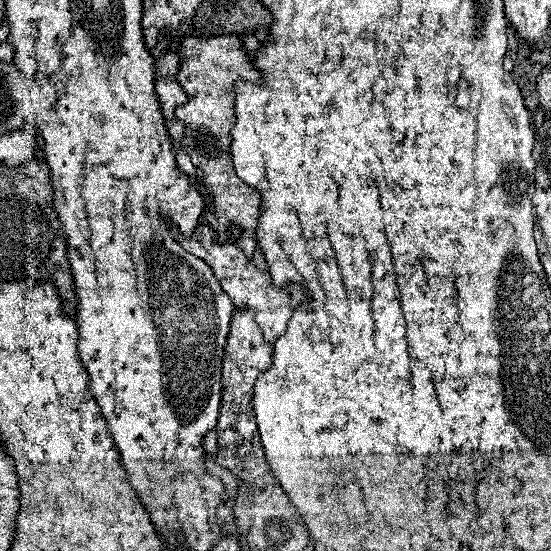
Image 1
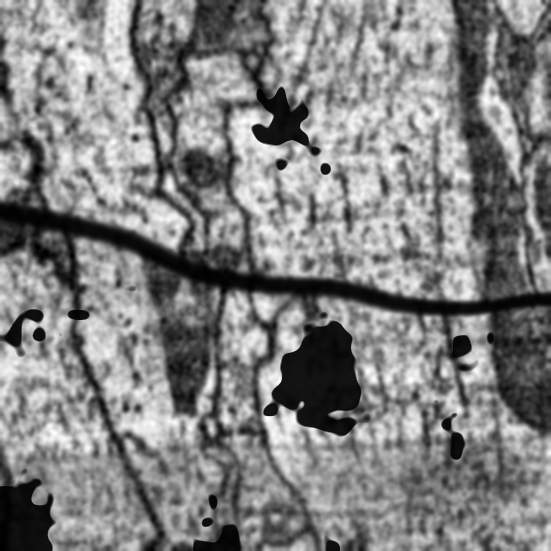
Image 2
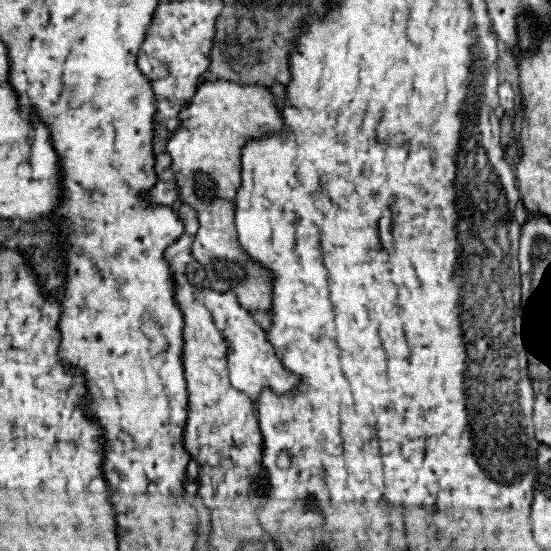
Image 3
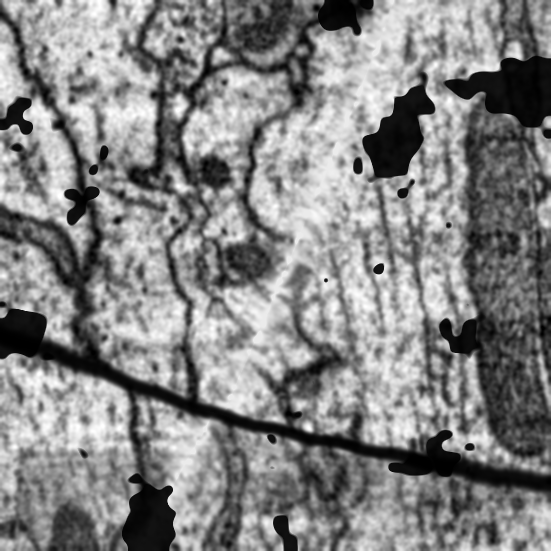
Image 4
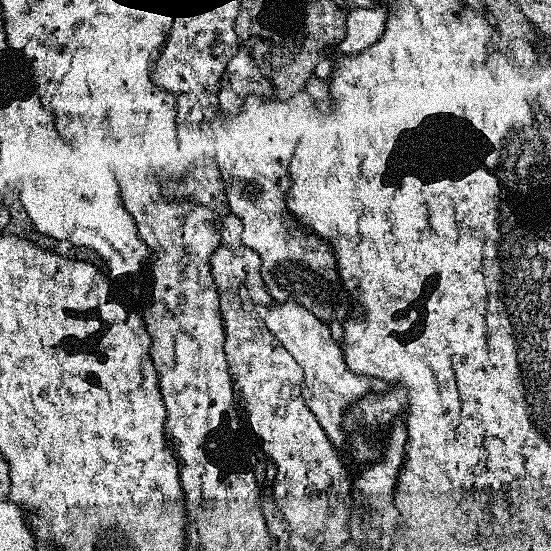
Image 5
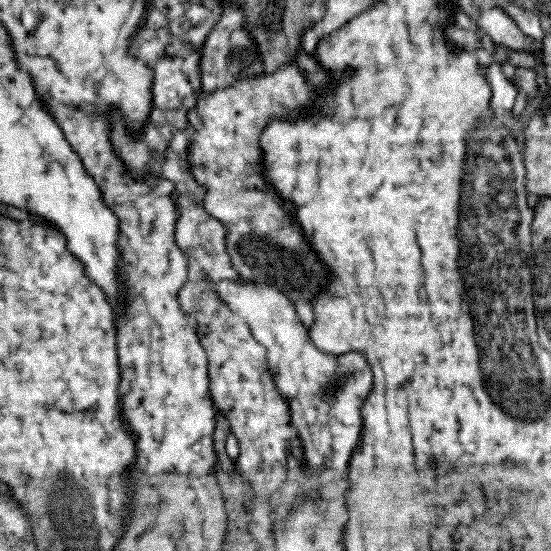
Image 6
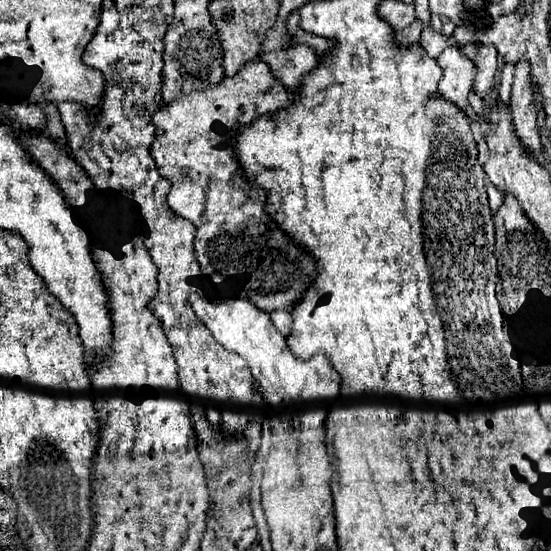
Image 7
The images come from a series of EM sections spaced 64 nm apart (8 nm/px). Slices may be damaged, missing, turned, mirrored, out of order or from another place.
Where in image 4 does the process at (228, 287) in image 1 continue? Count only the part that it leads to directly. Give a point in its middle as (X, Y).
(280, 347)

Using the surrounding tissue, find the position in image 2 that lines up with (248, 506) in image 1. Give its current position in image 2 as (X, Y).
(245, 493)

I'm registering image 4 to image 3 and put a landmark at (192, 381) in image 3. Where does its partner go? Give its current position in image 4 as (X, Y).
(207, 367)

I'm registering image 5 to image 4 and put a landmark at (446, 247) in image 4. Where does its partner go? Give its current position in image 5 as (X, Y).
(479, 266)

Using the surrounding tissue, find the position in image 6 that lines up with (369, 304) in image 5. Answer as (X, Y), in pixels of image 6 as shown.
(329, 276)

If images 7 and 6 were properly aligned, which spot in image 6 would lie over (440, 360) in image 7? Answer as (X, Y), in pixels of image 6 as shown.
(468, 361)

